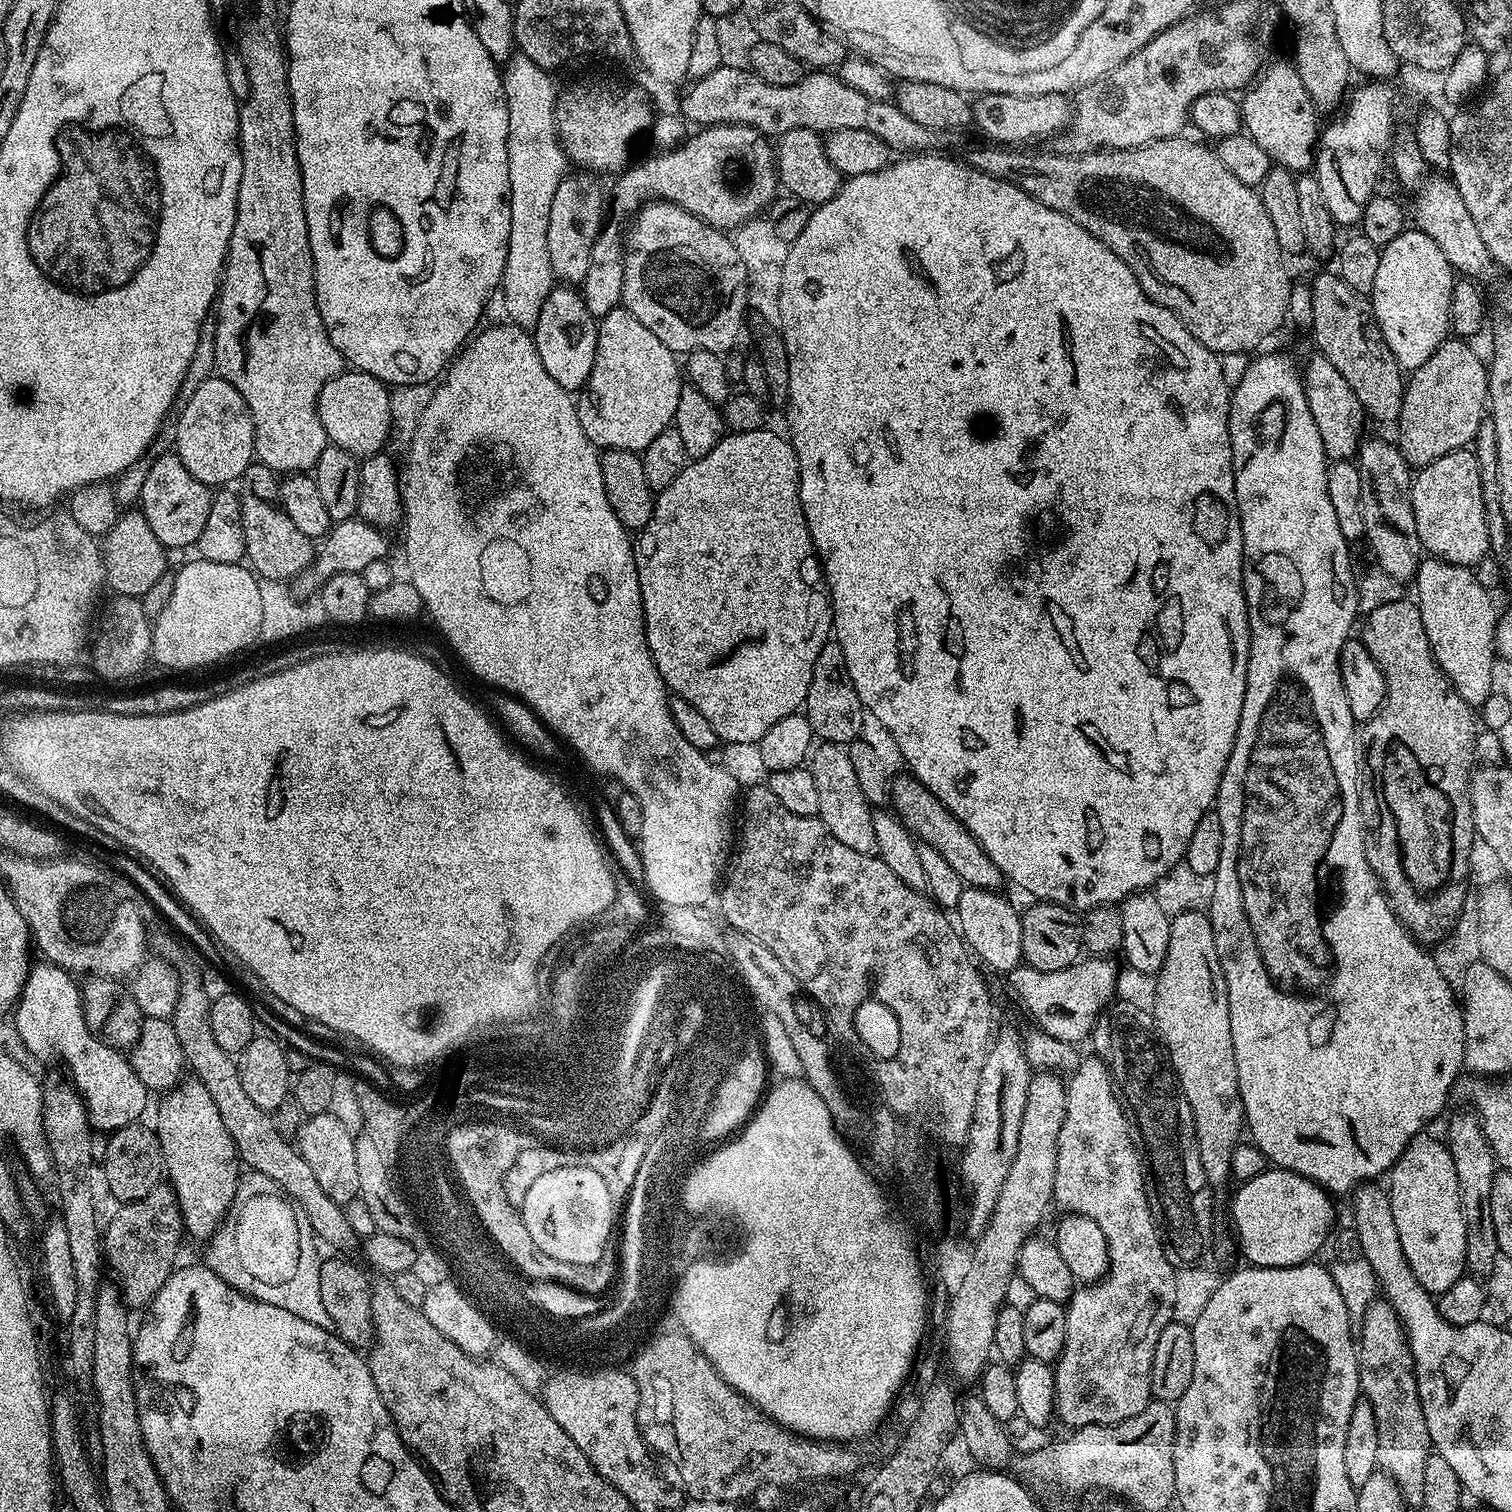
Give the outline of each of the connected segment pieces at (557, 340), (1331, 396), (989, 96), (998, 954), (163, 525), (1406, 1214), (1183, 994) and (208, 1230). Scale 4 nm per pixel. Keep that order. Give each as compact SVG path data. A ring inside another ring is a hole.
M556 286L542 305L542 314L534 329L538 358L546 366L546 374L567 392L576 394L590 378L596 353L597 317L590 314L583 295L572 286Z
M1314 354L1309 358L1308 365L1303 365L1302 375L1310 414L1314 414L1314 423L1318 426L1318 434L1322 434L1322 446L1329 461L1351 461L1360 448L1361 440L1366 436L1366 411L1362 402L1346 379L1342 378L1337 367L1321 354Z
M981 93L972 100L972 124L980 127L985 141L997 146L1028 146L1031 140L1048 140L1060 135L1072 120L1072 104L1069 97L1062 93L1022 94Z
M965 887L962 898L958 898L958 906L954 910L954 920L958 931L964 937L965 944L974 953L981 965L989 964L996 972L1007 974L1021 967L1022 954L1022 922L1021 913L1002 896L999 891Z
M168 450L165 456L160 456L148 470L143 473L140 481L141 496L139 498L138 508L143 512L146 522L150 522L150 530L154 530L154 538L164 544L165 549L189 548L195 545L196 539L202 534L202 529L206 526L206 517L210 514L212 505L213 489L209 485L202 483L186 466L180 461L180 457L175 451Z
M1429 1134L1415 1136L1398 1158L1387 1177L1386 1191L1394 1210L1394 1226L1398 1226L1398 1238L1402 1238L1402 1254L1414 1270L1414 1278L1422 1282L1425 1290L1439 1294L1450 1290L1466 1272L1466 1218L1462 1218L1462 1202L1458 1190L1458 1170L1454 1170L1454 1158L1443 1139L1435 1140Z
M1190 911L1171 917L1170 946L1166 946L1166 958L1154 983L1156 993L1152 996L1150 1011L1176 1081L1186 1102L1190 1102L1202 1170L1206 1170L1208 1183L1213 1186L1229 1183L1236 1139L1240 1132L1242 1136L1246 1121L1238 1090L1234 1038L1230 1034L1226 978L1214 946L1212 919L1207 911Z
M195 1078L181 1079L170 1092L159 1097L160 1105L156 1108L156 1137L164 1155L164 1172L167 1183L172 1185L178 1198L178 1206L182 1214L185 1233L196 1240L211 1241L219 1227L224 1223L229 1208L236 1203L242 1179L242 1161L236 1154L236 1147L230 1138L230 1130L222 1123L222 1114L218 1114L218 1106L214 1106L214 1098L210 1098L210 1090L202 1086Z

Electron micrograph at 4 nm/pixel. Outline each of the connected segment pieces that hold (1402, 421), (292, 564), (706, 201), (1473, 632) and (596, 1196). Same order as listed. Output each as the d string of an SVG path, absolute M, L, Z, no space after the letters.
M1449 338L1443 340L1438 350L1434 350L1434 354L1430 354L1430 358L1426 358L1426 362L1422 362L1422 366L1411 369L1410 375L1407 377L1404 385L1404 396L1401 398L1401 410L1398 417L1398 425L1400 424L1400 440L1398 439L1398 447L1400 453L1406 458L1406 462L1416 470L1422 469L1430 462L1434 462L1438 458L1442 458L1451 452L1457 452L1460 448L1468 448L1473 443L1478 434L1478 426L1486 418L1486 409L1488 403L1488 370L1485 361L1480 361L1480 356L1471 348L1471 343L1465 342L1460 338Z
M253 462L238 481L238 495L242 506L242 530L246 538L244 554L250 560L252 556L251 567L268 582L287 582L295 572L303 568L305 571L306 564L300 560L309 559L304 547L309 547L310 541L302 534L302 530L298 530L298 526L294 526L294 522L290 522L290 514L286 514L280 505L277 473L265 464Z
M716 122L713 128L704 128L697 136L689 135L675 148L657 151L657 156L648 156L640 165L629 166L615 177L616 197L611 197L610 212L616 216L628 216L640 211L649 198L663 198L669 204L680 204L690 214L702 218L710 226L721 230L735 230L769 207L778 196L778 173L776 149L773 141L764 133L754 130L749 124Z
M1435 558L1421 559L1416 579L1414 602L1420 607L1422 626L1430 642L1432 657L1446 679L1474 710L1480 710L1493 694L1492 667L1496 655L1498 608L1492 605L1493 593L1478 582L1472 568L1447 564Z
M584 1165L566 1166L558 1170L551 1170L534 1178L534 1182L529 1184L519 1207L521 1219L524 1220L526 1229L530 1230L530 1235L534 1238L534 1243L539 1249L544 1250L553 1258L561 1259L570 1263L595 1263L607 1249L607 1242L613 1239L612 1219L617 1219L618 1208L614 1203L612 1191L598 1174L597 1167L587 1167Z

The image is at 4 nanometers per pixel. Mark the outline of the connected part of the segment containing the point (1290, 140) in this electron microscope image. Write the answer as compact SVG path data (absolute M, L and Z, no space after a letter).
M1284 60L1278 61L1277 64L1269 63L1243 96L1239 101L1243 131L1252 136L1254 142L1262 146L1262 150L1266 150L1273 165L1286 168L1293 174L1307 173L1313 167L1318 147L1318 124L1316 128L1318 109L1316 103L1310 98L1310 94L1306 94L1306 86L1302 86L1302 78L1298 78L1295 63L1288 61L1287 64Z

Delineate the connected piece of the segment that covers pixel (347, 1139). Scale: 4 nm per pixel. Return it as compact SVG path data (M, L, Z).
M330 1111L317 1116L309 1116L300 1125L298 1131L298 1151L310 1170L314 1170L314 1178L318 1178L318 1186L336 1204L346 1206L360 1195L358 1186L358 1165L354 1158L357 1137L352 1129L343 1125Z

